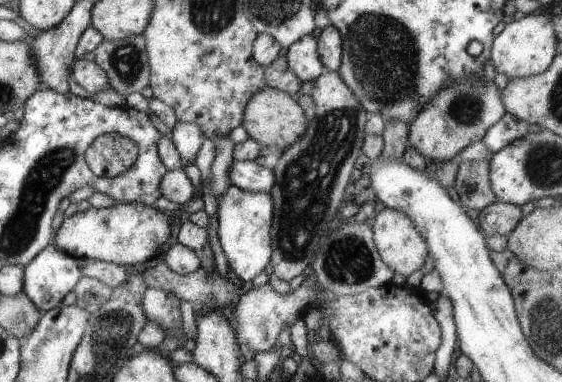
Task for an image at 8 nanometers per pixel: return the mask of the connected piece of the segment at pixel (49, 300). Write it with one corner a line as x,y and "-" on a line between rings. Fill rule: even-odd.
49,244
24,267
22,291
43,313
59,306
67,293
73,291
77,282
84,276
79,262
80,258
65,253
55,244

